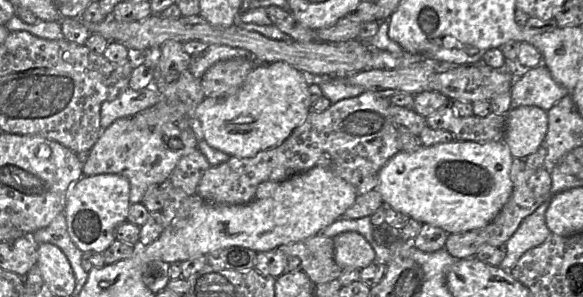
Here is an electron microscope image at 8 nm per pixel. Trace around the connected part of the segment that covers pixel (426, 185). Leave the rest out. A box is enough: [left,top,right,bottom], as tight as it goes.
[374,141,513,234]

